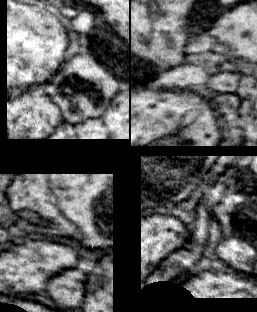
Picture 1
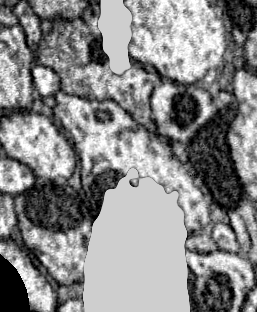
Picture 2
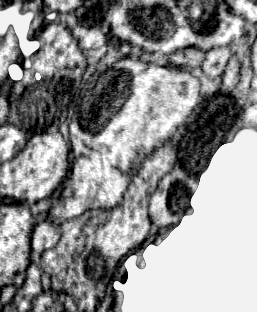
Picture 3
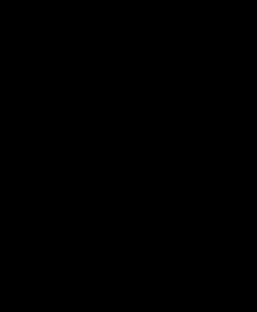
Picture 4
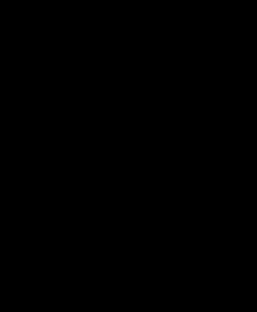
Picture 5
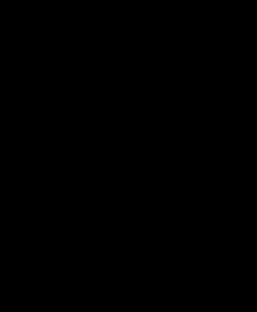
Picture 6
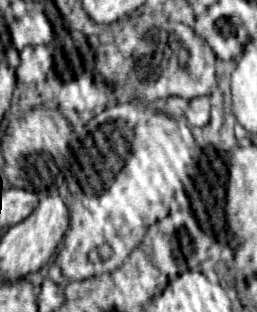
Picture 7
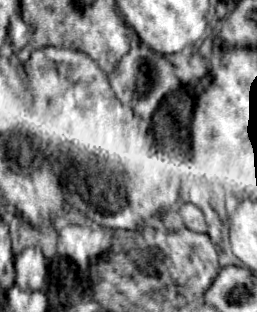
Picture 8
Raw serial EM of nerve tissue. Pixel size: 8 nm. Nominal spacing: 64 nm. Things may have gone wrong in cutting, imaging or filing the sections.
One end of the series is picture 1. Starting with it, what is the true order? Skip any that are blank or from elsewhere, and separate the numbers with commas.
1, 8, 7, 2, 3

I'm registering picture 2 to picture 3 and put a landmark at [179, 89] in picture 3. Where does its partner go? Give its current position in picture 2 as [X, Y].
[189, 211]

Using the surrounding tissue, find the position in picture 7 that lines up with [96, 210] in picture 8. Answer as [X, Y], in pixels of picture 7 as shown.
[100, 124]

